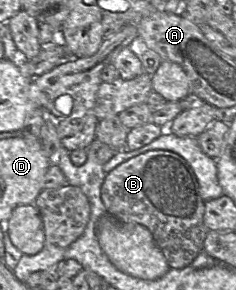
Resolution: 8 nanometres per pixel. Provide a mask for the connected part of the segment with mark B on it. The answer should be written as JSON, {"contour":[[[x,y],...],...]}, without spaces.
{"contour":[[[151,150],[133,157],[107,173],[101,187],[101,199],[109,215],[124,223],[137,223],[153,235],[172,269],[189,266],[204,250],[208,228],[204,224],[205,201],[201,198],[199,184],[188,162],[168,150]]]}

